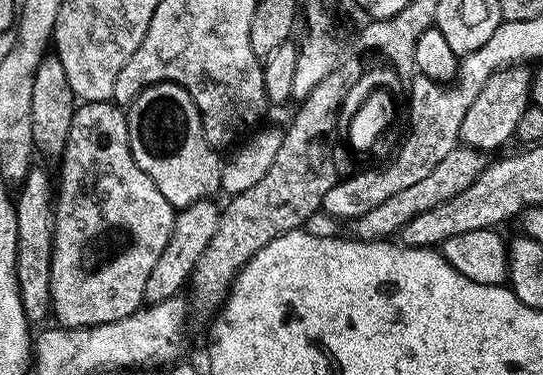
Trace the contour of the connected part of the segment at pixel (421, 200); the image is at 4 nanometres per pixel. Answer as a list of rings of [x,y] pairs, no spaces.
[[[462,143],[456,145],[455,149],[449,151],[449,155],[445,155],[445,159],[441,159],[441,163],[437,163],[437,167],[433,167],[433,171],[429,171],[429,175],[423,176],[419,182],[405,187],[402,191],[397,191],[397,195],[385,199],[385,203],[377,203],[373,211],[365,211],[365,215],[350,218],[350,236],[354,240],[365,242],[384,242],[394,238],[403,226],[417,215],[421,215],[421,211],[441,207],[441,203],[449,203],[449,199],[454,199],[456,195],[461,195],[461,191],[466,191],[473,183],[477,183],[477,177],[489,164],[488,158],[483,157],[486,156],[480,150],[470,149]]]

